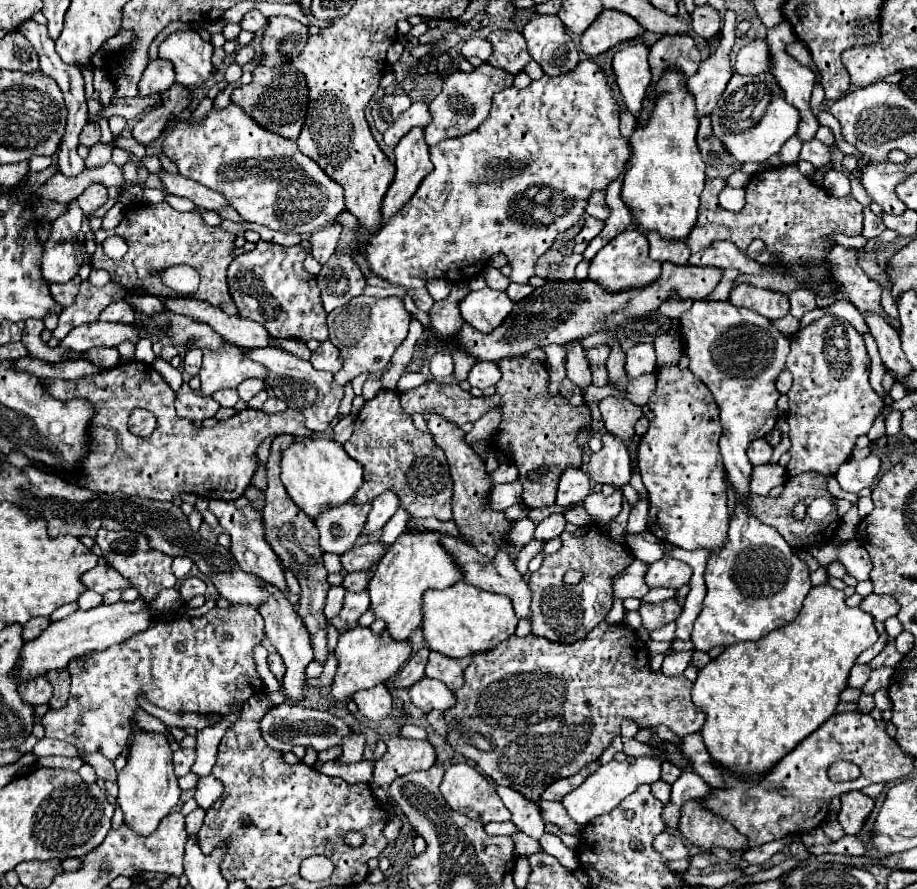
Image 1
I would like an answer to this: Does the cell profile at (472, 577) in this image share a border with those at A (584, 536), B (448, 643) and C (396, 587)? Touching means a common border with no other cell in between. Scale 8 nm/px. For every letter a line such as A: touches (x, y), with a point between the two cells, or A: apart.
A: touches (530, 601)
B: touches (494, 592)
C: touches (452, 556)

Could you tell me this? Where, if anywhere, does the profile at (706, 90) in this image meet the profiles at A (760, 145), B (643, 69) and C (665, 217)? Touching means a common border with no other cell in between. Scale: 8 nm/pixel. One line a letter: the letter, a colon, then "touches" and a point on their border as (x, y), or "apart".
A: touches (722, 93)
B: apart
C: touches (693, 98)

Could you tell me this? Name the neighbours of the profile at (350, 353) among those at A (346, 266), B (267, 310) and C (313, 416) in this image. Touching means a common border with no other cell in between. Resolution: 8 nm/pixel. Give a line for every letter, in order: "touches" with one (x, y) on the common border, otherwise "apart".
A: touches (346, 303)
B: touches (327, 326)
C: touches (336, 381)

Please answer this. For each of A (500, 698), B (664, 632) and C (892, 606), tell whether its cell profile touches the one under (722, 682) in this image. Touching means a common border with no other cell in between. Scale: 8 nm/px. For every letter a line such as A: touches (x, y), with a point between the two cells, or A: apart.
A: touches (695, 708)
B: apart
C: touches (868, 614)

